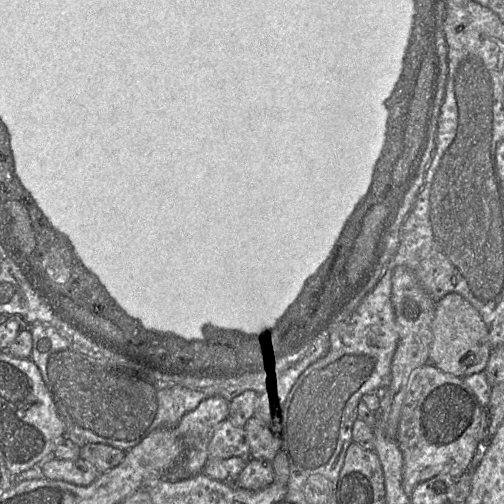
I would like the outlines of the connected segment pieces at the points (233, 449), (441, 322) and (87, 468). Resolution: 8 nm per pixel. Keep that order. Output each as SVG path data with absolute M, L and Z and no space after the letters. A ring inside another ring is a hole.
M227 418L215 428L211 435L208 458L230 457L250 459L250 447L243 427L237 427Z
M449 293L436 303L432 322L433 340L429 362L439 370L459 378L482 372L490 357L489 327L479 312L461 295Z
M49 457L42 462L40 469L46 479L60 480L78 486L88 486L100 475L93 466L81 458L61 460Z

